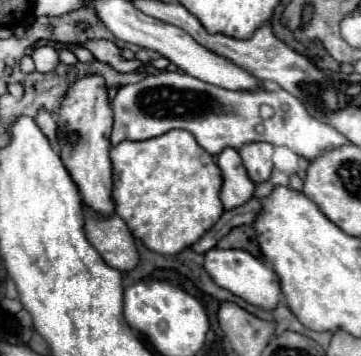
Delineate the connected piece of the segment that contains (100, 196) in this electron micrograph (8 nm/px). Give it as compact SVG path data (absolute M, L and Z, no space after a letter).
M89 74L75 80L61 102L59 108L59 128L57 128L57 150L59 156L71 174L73 182L79 188L83 204L91 210L107 216L113 214L113 180L111 180L111 128L113 128L113 108L107 96L107 84L101 74Z

